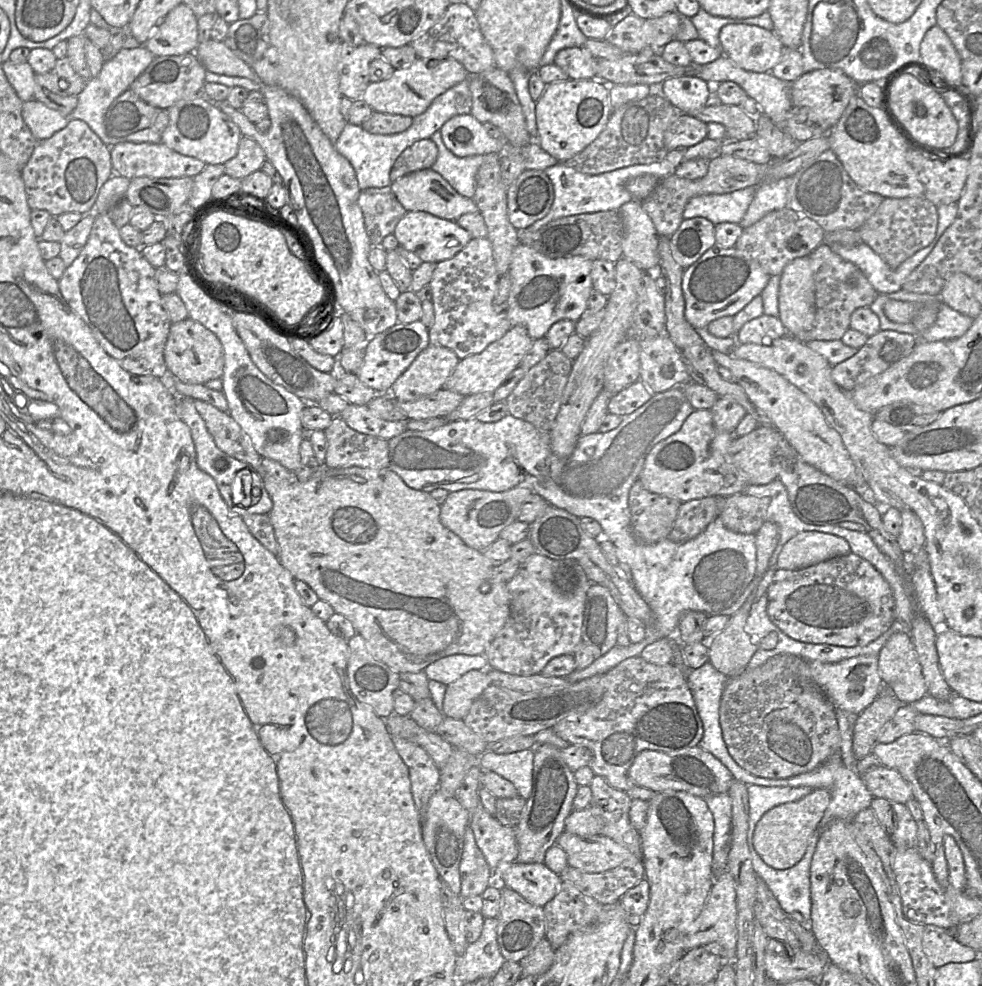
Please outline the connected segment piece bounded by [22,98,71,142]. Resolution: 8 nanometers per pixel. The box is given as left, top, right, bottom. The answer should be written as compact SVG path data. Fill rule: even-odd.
M35 98L23 102L22 117L38 142L50 138L63 129L68 124L69 118L71 118L50 109Z

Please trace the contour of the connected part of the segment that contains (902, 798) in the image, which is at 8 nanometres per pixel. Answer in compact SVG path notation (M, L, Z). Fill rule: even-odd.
M878 765L868 769L860 777L874 797L902 804L914 797L911 785L896 769Z

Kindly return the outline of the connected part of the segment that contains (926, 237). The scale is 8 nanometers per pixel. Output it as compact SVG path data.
M924 196L884 198L876 212L858 229L862 241L891 267L897 268L935 238L938 211Z

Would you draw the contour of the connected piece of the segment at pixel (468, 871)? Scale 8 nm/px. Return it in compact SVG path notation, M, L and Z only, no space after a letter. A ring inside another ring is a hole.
M468 826L464 837L464 848L460 862L461 898L482 896L496 883L495 872L489 867L477 846L473 830Z

